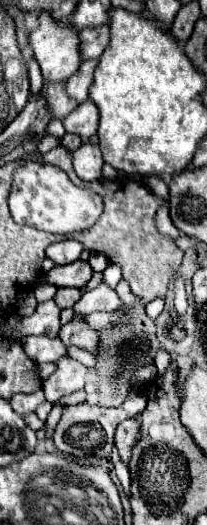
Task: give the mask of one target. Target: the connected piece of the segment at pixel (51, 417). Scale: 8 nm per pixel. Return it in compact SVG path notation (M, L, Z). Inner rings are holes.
M54 405L46 420L45 439L53 437L55 428L60 420L63 406Z

